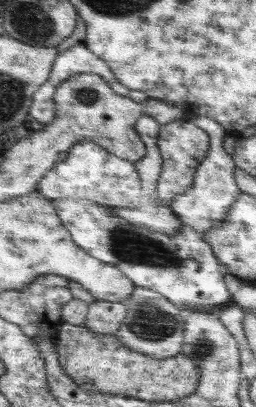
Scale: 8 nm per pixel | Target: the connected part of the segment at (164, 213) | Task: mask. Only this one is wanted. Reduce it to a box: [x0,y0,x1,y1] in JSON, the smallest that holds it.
[106,204,182,235]

